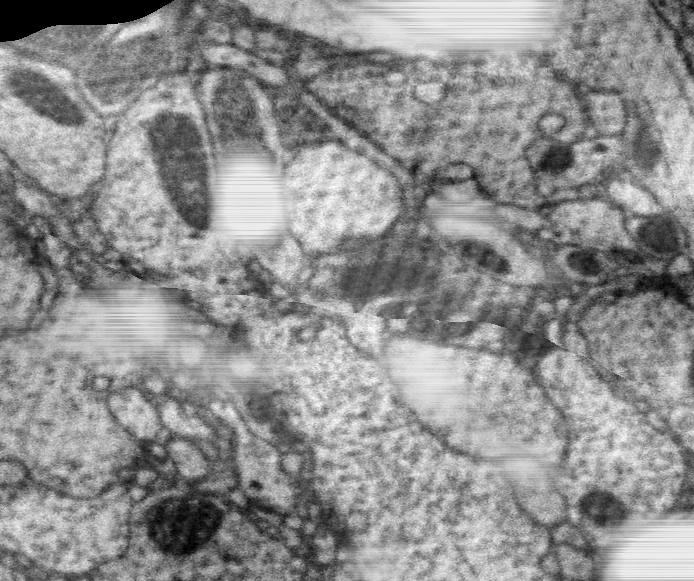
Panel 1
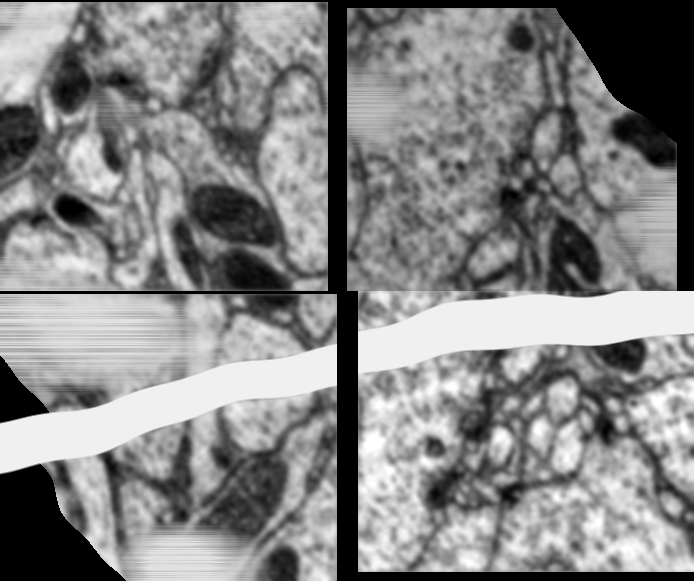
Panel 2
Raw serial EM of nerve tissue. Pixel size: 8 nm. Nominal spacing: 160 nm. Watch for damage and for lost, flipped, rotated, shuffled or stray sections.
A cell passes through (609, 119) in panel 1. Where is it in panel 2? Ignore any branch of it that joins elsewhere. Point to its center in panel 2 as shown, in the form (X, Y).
(16, 199)

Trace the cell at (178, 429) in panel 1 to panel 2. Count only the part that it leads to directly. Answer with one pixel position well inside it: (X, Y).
(539, 432)

